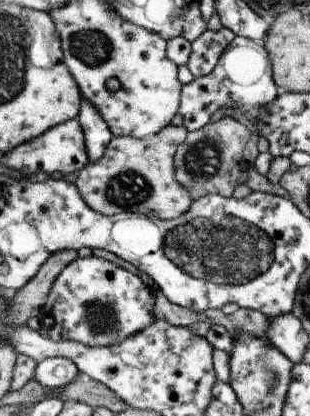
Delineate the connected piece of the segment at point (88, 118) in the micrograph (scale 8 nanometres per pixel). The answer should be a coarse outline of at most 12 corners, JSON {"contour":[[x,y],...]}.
{"contour":[[83,97],[79,120],[89,161],[99,161],[113,136]]}

